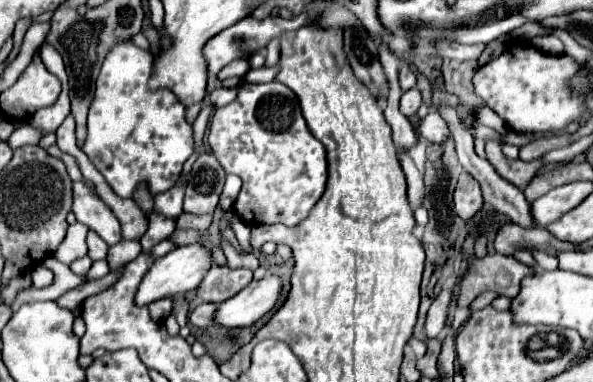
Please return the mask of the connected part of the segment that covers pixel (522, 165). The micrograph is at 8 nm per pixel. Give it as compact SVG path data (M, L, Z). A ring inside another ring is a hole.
M486 142L486 158L494 166L494 170L514 184L516 188L524 190L528 182L532 180L532 170L540 170L544 166L542 160L532 160L532 162L522 162L522 160L510 160L502 154L502 146L498 142Z

